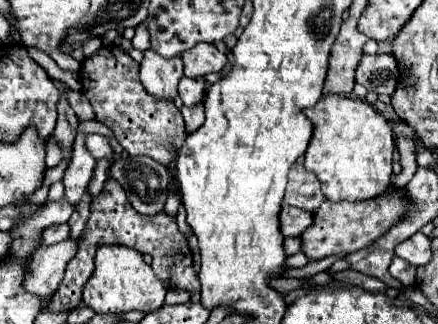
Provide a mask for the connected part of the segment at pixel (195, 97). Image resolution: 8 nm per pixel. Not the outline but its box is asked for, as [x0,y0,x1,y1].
[178,77,206,107]

